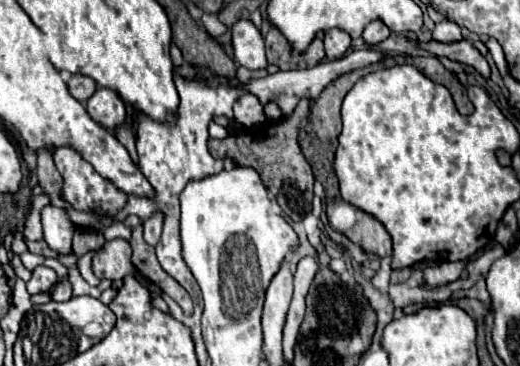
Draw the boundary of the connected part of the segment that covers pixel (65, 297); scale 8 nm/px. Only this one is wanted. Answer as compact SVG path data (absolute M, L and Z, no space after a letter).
M67 279L59 281L53 289L51 289L51 297L53 301L69 301L73 295L73 289L71 289L71 283Z

